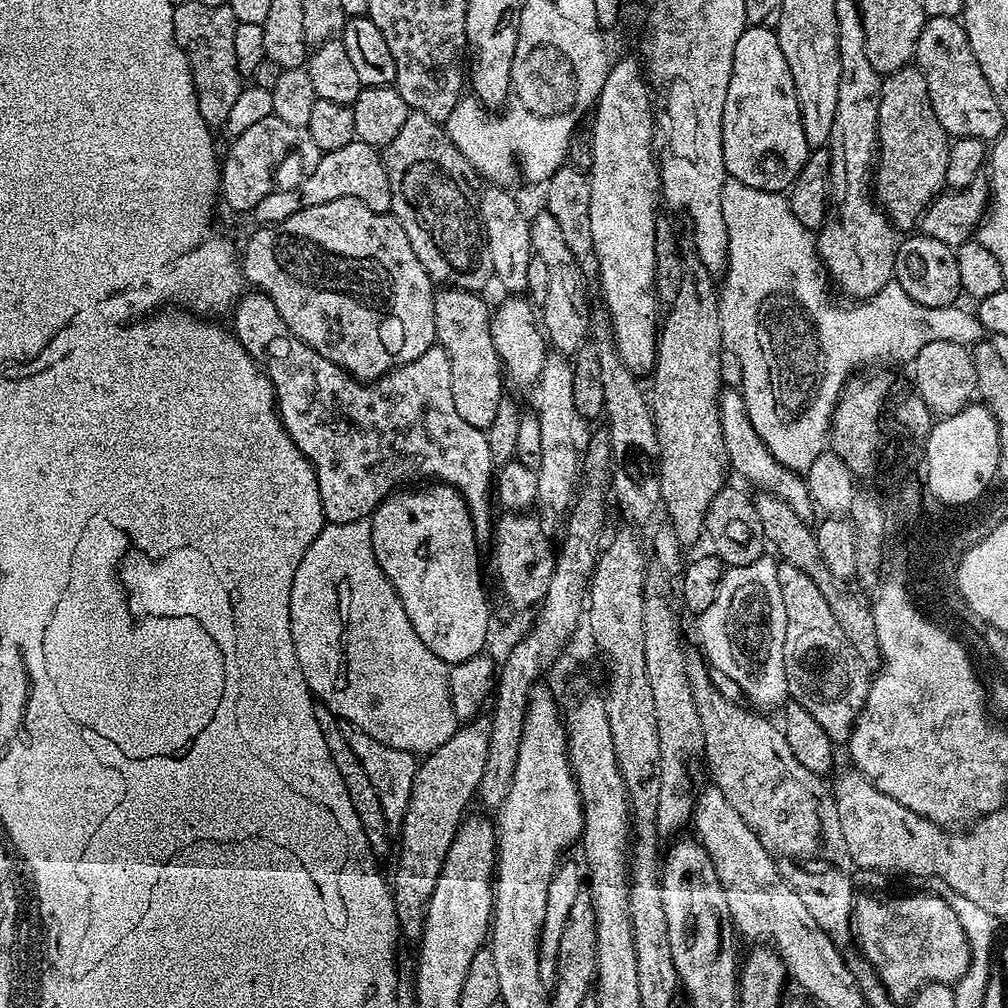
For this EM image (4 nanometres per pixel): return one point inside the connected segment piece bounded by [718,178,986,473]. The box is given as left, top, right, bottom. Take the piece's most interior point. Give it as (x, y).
(795, 348)

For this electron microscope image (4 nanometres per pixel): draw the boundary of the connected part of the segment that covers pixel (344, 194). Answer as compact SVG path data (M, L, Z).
M353 138L346 146L323 153L318 166L311 168L305 176L308 177L300 184L300 200L294 193L286 193L280 204L281 213L294 212L299 207L318 206L322 202L334 202L334 198L358 198L375 212L388 212L392 207L390 182L386 178L381 153L361 140Z

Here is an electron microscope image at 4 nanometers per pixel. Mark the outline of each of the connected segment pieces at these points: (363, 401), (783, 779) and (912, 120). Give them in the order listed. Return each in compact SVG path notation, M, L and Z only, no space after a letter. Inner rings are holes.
M248 290L245 296L243 293L231 316L231 331L270 378L280 421L314 470L327 523L358 522L371 517L377 506L392 495L394 486L403 485L400 484L403 480L414 479L416 468L420 468L422 475L433 476L433 481L446 483L460 493L472 516L477 544L484 546L487 540L489 543L493 539L494 469L490 442L486 442L485 429L470 426L454 407L454 390L450 390L450 358L446 358L446 350L434 346L426 350L426 354L418 354L418 358L391 368L385 376L365 382L355 380L350 373L334 366L330 358L322 358L318 350L298 339L286 322L282 322L282 314L274 310L274 302L270 302L265 292Z
M690 660L687 664L687 677L698 720L702 725L702 756L703 759L706 758L710 768L712 782L722 790L723 797L738 811L742 820L758 834L759 842L776 861L784 881L805 903L814 922L827 934L829 943L839 951L846 951L844 949L854 942L856 893L854 894L853 876L856 874L856 867L852 852L846 846L845 835L842 834L841 819L831 787L826 786L826 780L821 775L812 772L797 760L779 725L774 726L764 717L742 707L741 703L722 696L711 682L711 671L705 661Z
M909 66L902 70L889 72L883 77L876 139L878 155L874 161L874 199L897 229L915 229L920 223L920 217L928 209L929 202L945 191L946 166L950 147L950 137L934 114L934 106L930 102L930 90L919 68Z

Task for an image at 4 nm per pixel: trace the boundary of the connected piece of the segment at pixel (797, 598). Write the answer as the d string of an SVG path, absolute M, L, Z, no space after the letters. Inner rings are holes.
M781 563L778 570L778 587L782 589L782 602L786 606L784 665L788 695L810 712L811 717L826 730L833 744L843 745L850 738L852 729L856 726L856 719L860 717L860 711L868 697L872 685L870 669L862 662L862 658L858 658L858 650L850 646L846 634L842 634L842 626L838 626L834 613L826 604L826 598L822 598L822 590L818 590L810 574L806 574L798 566Z

